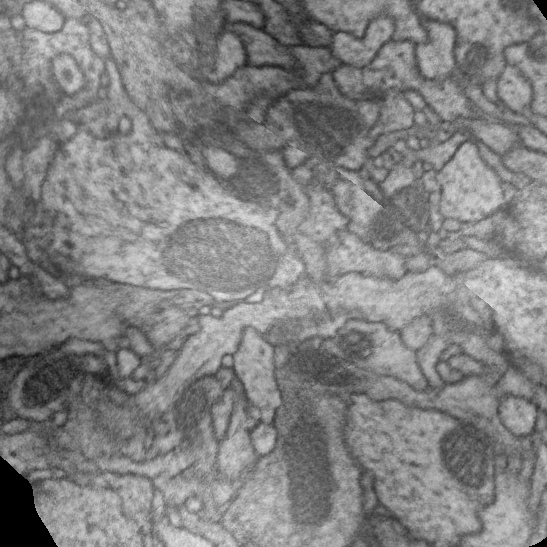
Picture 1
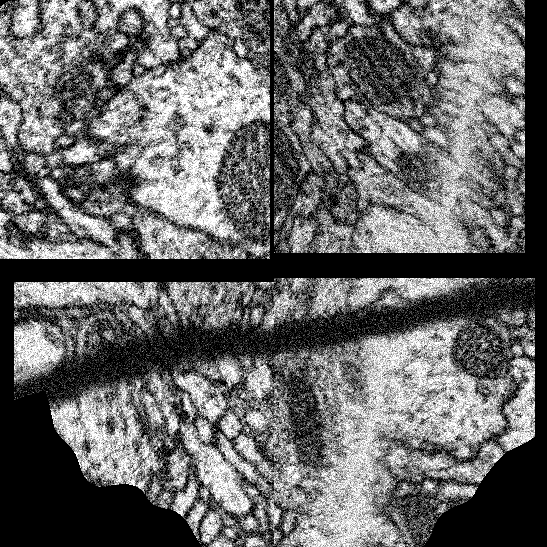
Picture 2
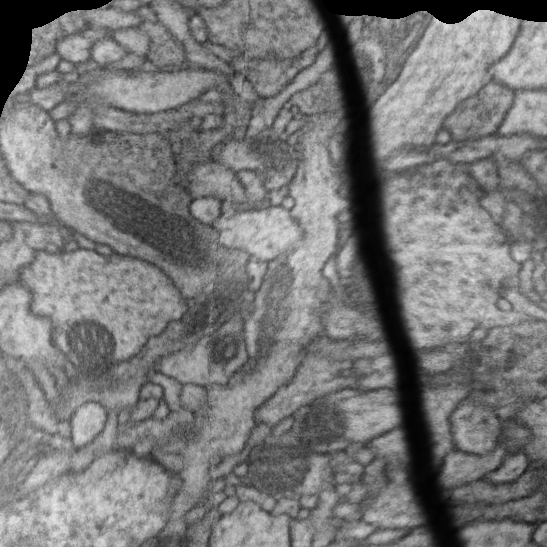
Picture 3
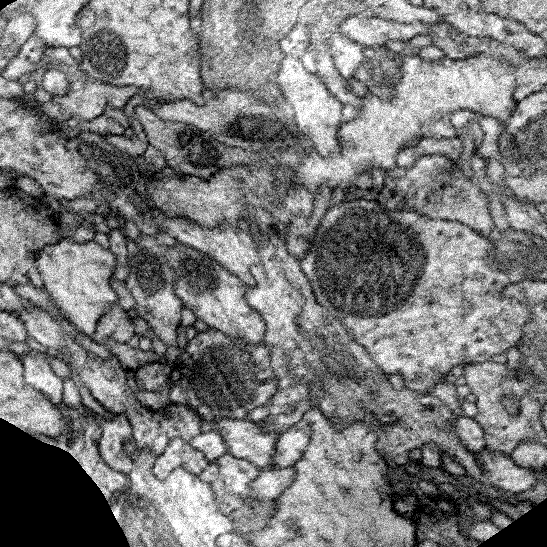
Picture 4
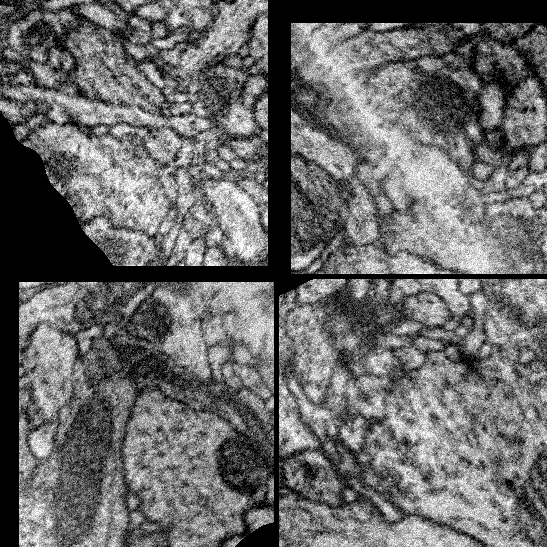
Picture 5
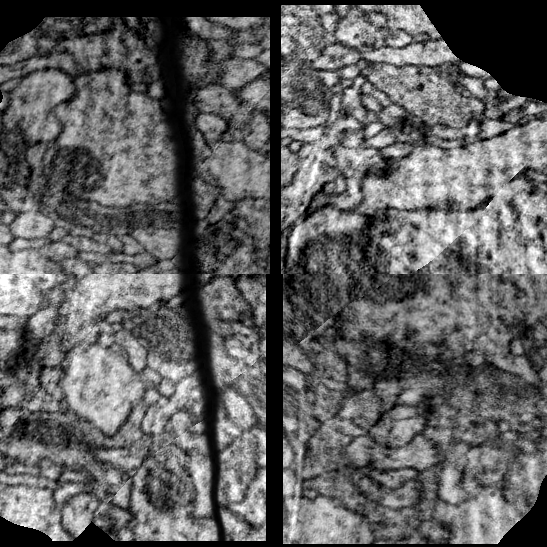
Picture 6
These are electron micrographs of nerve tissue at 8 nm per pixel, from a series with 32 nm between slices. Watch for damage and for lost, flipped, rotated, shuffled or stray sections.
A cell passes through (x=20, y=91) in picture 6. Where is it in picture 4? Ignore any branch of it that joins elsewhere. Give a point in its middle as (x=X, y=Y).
(x=52, y=0)

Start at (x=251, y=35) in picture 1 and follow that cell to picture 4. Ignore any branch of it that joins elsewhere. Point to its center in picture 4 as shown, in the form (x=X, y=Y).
(x=246, y=440)

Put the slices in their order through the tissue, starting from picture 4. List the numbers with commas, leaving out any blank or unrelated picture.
4, 2, 1, 3, 5, 6

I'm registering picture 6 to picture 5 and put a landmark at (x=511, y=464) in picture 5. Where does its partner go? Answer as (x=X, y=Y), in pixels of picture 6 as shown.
(x=453, y=267)

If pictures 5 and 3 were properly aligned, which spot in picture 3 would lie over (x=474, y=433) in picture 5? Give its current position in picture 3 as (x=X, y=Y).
(x=431, y=261)

